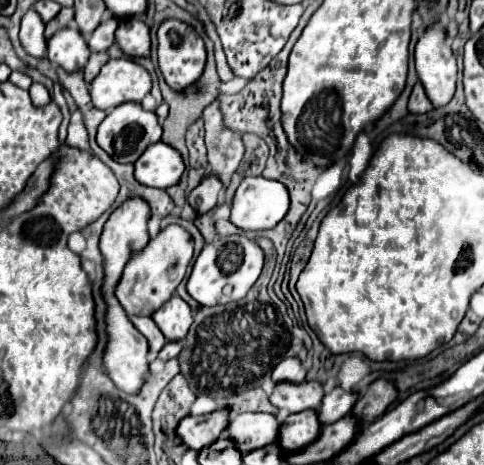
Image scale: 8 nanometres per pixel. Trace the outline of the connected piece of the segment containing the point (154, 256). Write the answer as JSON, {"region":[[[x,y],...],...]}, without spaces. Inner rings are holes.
{"region":[[[171,224],[165,230],[161,230],[155,238],[149,240],[145,250],[133,254],[115,290],[117,300],[121,302],[127,316],[153,316],[153,312],[157,312],[175,294],[175,288],[183,280],[191,258],[193,258],[193,240],[177,224]]]}

